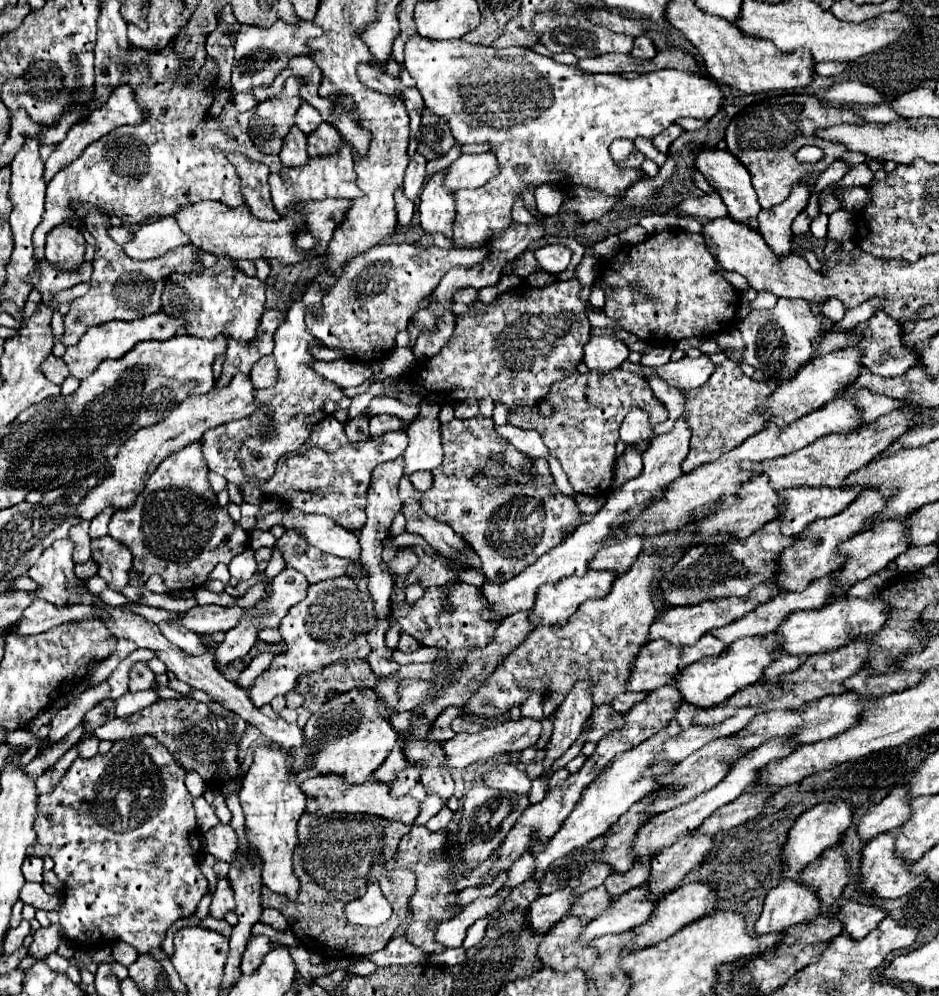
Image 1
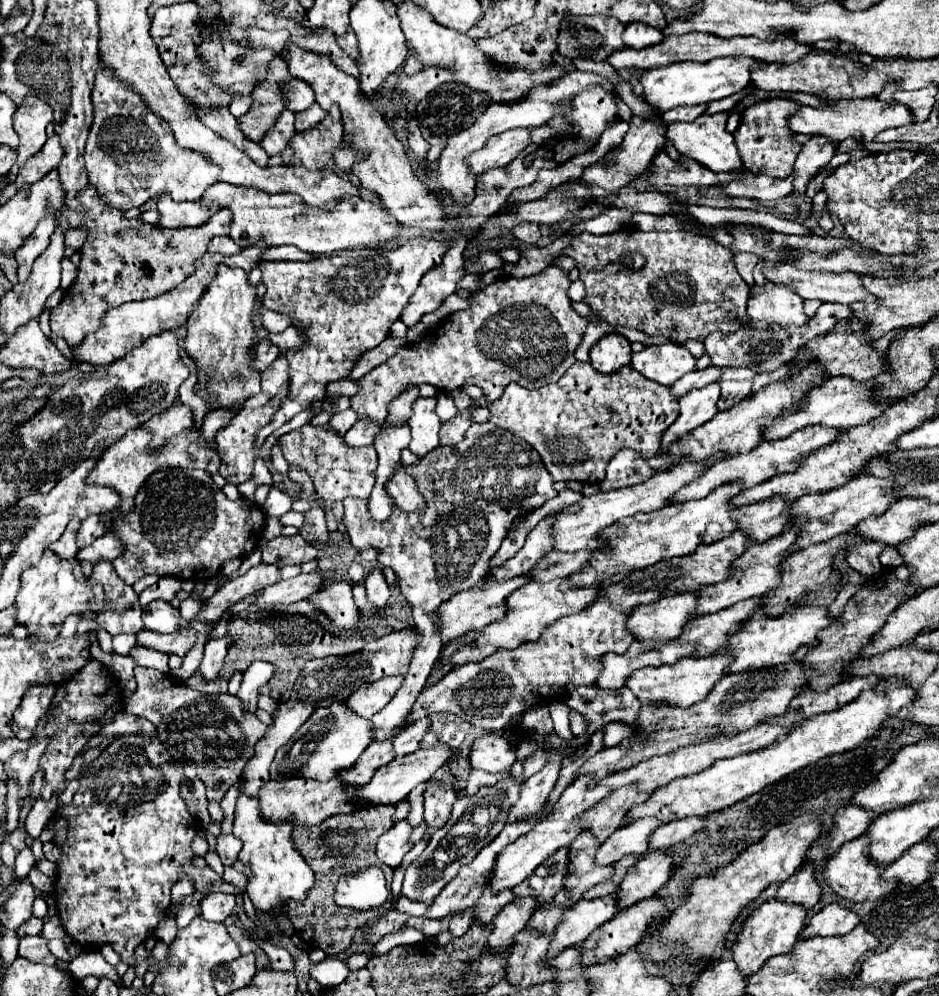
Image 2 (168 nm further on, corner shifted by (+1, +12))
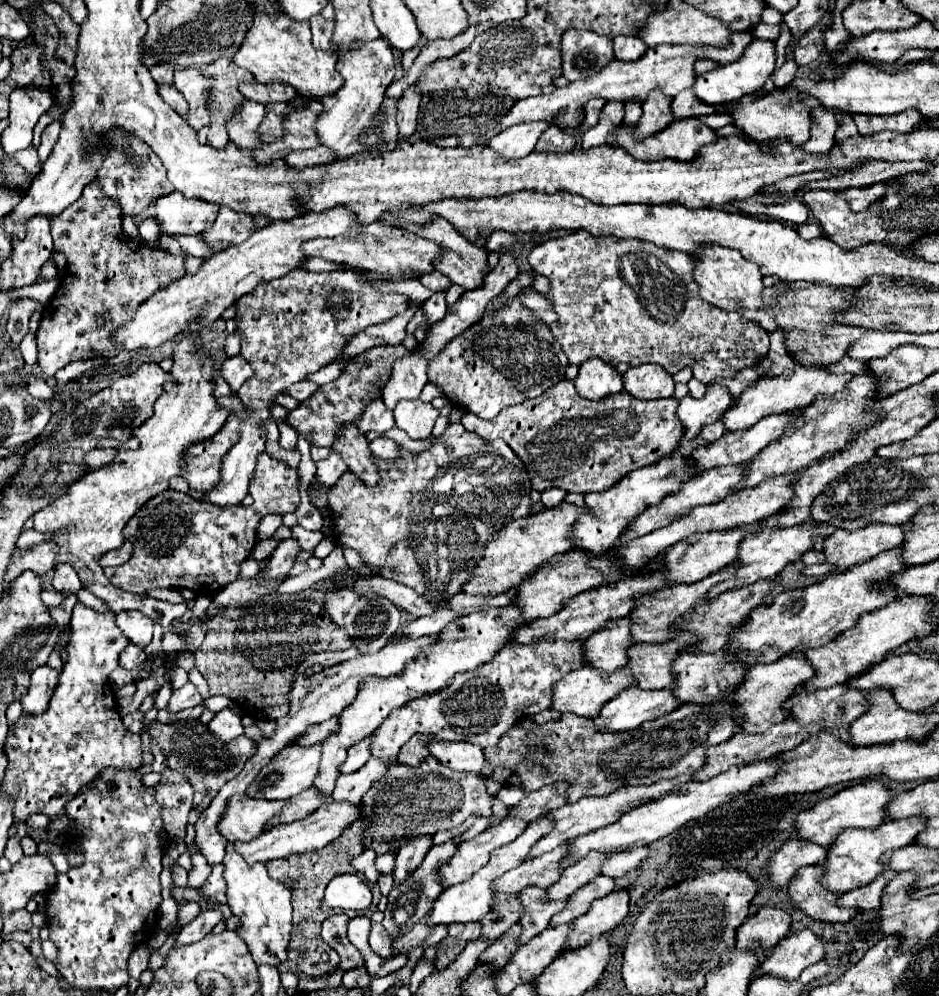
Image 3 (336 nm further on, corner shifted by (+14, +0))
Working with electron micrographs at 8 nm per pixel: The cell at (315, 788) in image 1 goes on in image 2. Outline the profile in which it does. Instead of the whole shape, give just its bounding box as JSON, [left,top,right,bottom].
[258,779,356,825]

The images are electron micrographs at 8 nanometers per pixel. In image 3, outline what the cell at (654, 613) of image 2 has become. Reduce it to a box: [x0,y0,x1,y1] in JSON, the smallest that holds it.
[585,619,635,673]

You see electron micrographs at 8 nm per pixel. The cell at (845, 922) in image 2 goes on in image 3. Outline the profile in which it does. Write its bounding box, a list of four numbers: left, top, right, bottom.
[757,929,823,979]

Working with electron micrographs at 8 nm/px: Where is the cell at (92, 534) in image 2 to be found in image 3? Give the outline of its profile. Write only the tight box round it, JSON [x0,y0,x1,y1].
[53,563,83,593]

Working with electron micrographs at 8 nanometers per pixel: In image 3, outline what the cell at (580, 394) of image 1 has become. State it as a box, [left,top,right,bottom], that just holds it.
[461,379,681,495]

